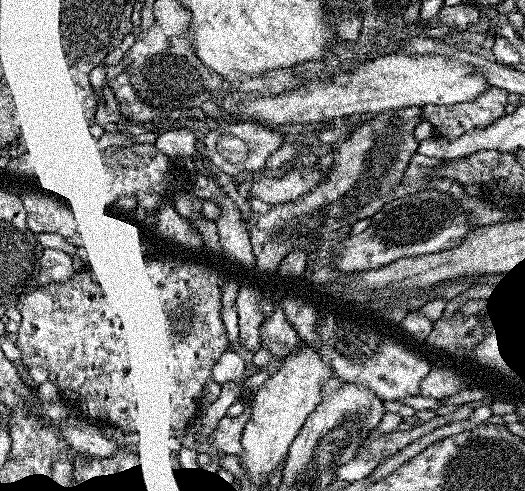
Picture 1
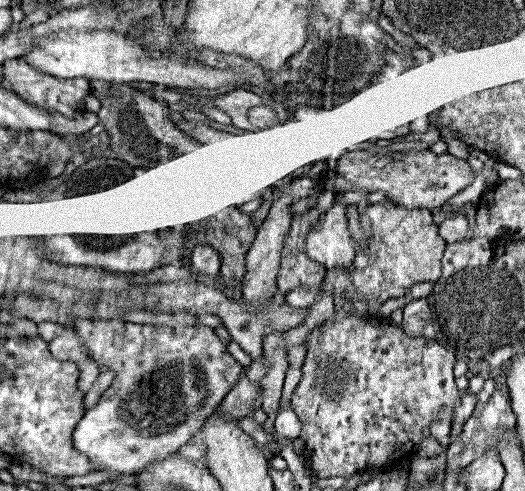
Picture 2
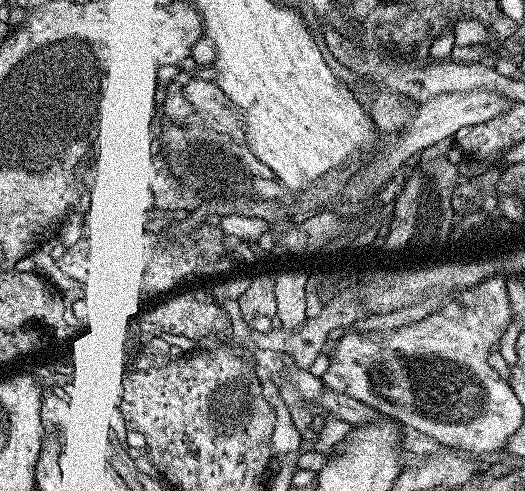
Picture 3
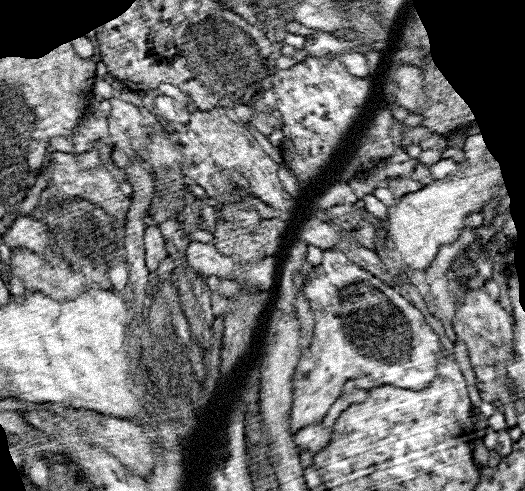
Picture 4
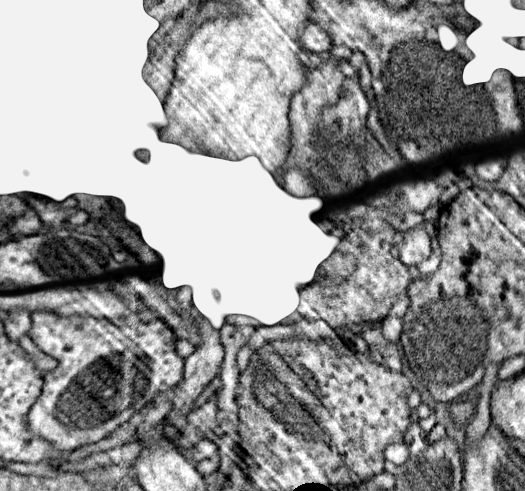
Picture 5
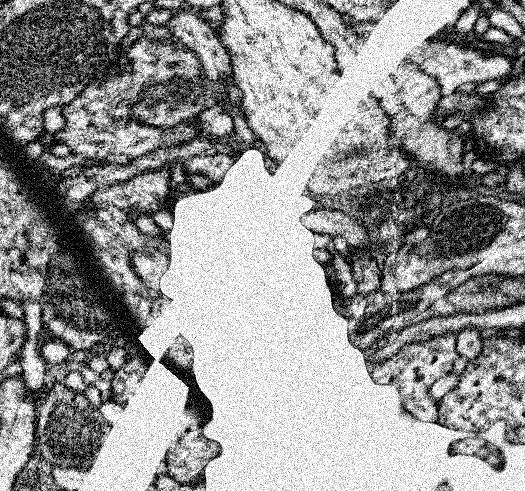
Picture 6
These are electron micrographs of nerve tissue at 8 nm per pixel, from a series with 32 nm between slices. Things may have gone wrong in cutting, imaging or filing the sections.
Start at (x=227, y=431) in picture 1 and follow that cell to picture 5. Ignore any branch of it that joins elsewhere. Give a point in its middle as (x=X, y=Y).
(x=214, y=484)

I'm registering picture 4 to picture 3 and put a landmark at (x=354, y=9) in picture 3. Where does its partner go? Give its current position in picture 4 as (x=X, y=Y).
(x=15, y=444)

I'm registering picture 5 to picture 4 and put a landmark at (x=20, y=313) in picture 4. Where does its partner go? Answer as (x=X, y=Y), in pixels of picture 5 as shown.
(x=293, y=51)

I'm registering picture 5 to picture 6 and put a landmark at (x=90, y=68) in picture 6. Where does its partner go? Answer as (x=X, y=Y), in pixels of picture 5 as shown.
(x=395, y=121)

